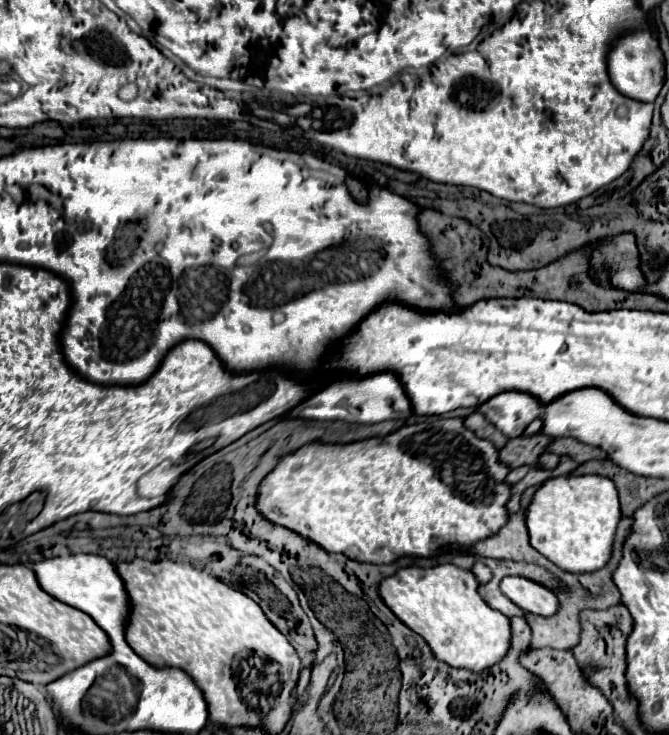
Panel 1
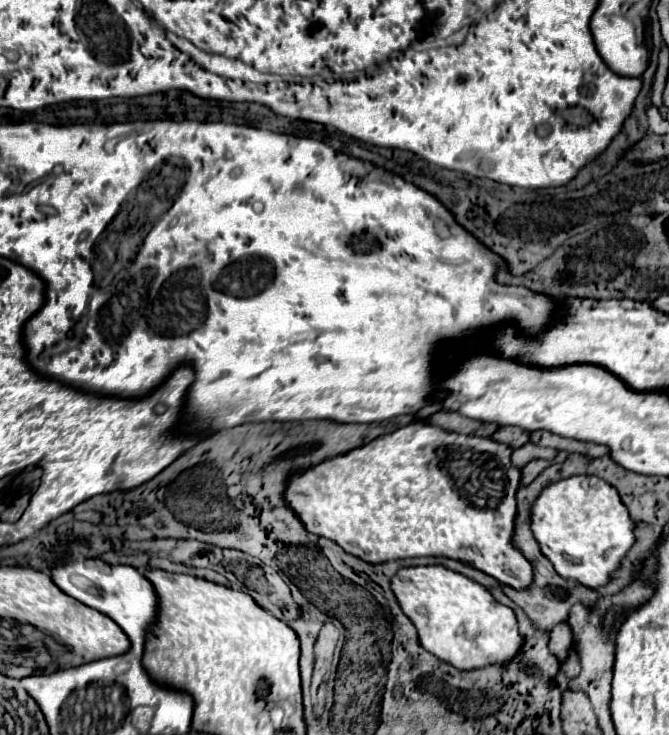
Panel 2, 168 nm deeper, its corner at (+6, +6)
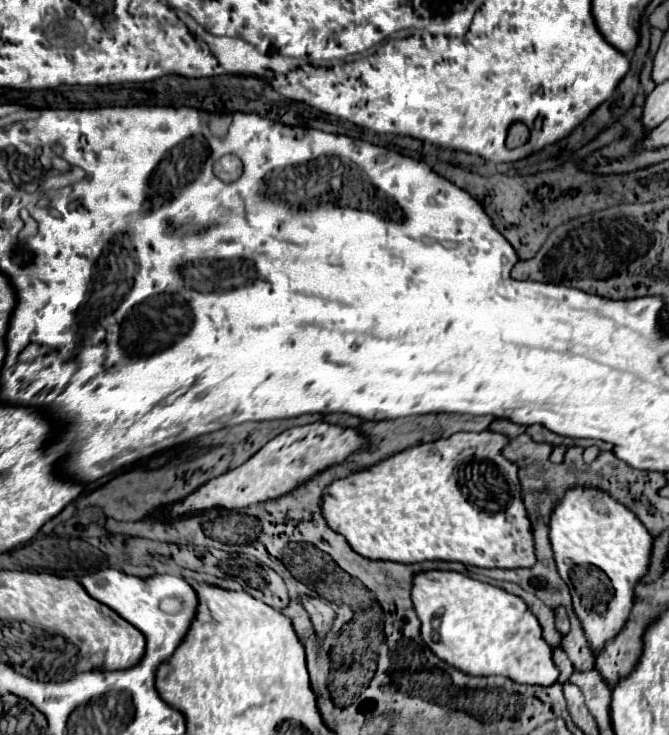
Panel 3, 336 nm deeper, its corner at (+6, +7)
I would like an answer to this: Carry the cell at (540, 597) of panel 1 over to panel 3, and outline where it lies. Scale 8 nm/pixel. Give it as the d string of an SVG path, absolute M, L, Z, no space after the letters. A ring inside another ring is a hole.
M486 429L482 433L456 433L448 439L438 439L396 453L366 471L334 481L322 499L324 519L356 553L368 559L396 563L440 559L500 569L532 567L536 563L532 525L520 495L520 483L516 477L518 467L502 455L506 443L506 435Z

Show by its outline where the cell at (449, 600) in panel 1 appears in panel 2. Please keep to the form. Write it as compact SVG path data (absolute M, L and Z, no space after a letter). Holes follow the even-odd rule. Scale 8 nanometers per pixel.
M444 566L402 568L392 578L390 586L402 612L416 626L422 646L458 670L506 662L522 644L514 612L498 604L488 588L458 572Z

